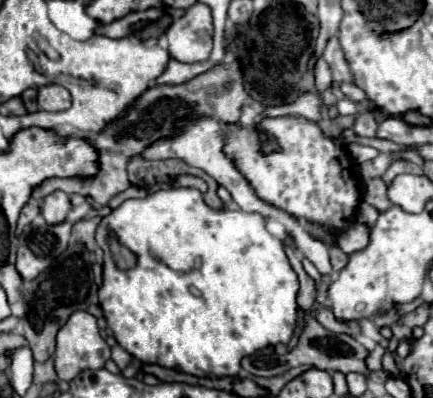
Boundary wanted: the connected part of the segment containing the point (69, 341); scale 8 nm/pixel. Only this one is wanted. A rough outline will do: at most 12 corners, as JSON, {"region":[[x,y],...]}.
{"region":[[72,312],[56,342],[56,374],[74,380],[110,358],[96,318]]}

